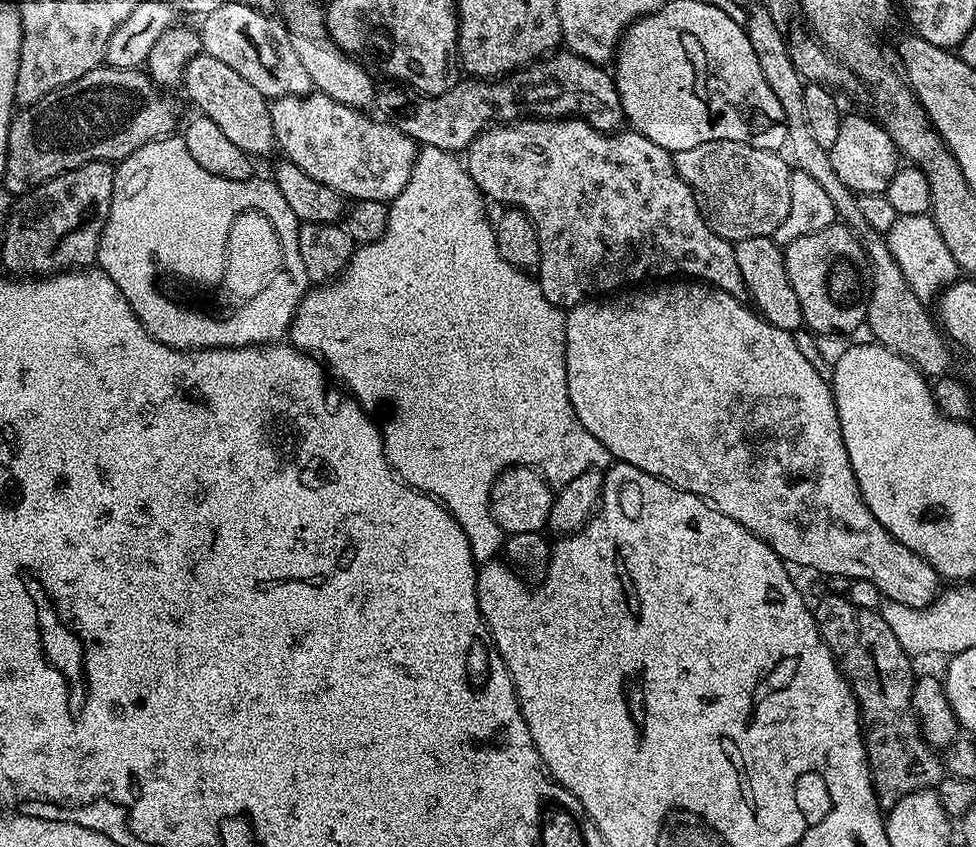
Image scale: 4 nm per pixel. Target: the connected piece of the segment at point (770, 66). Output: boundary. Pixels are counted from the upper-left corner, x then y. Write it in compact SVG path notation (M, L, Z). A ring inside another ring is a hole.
M757 4L752 8L749 7L743 26L750 38L750 46L754 46L754 54L758 54L758 66L762 66L762 78L766 78L766 86L770 86L770 90L774 90L774 98L778 98L778 102L782 106L782 114L786 114L786 126L788 127L786 152L791 163L799 171L810 174L810 178L815 178L825 188L830 202L834 202L837 217L859 236L864 253L868 255L870 287L867 289L866 328L876 335L873 336L875 343L884 345L892 352L897 352L899 356L905 356L917 370L924 373L925 377L947 377L949 375L948 367L952 364L952 352L947 348L949 345L939 332L935 321L932 322L924 310L925 301L919 300L915 296L914 290L903 277L898 262L888 249L885 237L881 233L875 232L866 222L866 218L862 218L862 210L858 210L857 195L844 185L842 178L838 178L838 174L834 174L834 165L830 163L828 149L818 146L817 140L810 134L810 126L806 122L806 109L804 109L806 81L803 76L798 74L798 70L790 58L785 33L783 31L780 33L781 25L763 5Z

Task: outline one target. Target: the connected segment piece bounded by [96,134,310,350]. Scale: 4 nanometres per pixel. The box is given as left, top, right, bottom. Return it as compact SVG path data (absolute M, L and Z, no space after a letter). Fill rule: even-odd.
M169 134L162 140L155 140L130 154L115 165L114 194L110 202L110 214L106 226L102 230L100 248L96 251L99 271L108 275L122 290L122 298L130 302L130 310L142 322L142 326L158 342L171 348L195 350L198 348L251 348L257 344L274 344L283 341L289 335L292 319L307 294L310 281L306 274L306 266L302 266L302 254L298 254L298 230L301 221L296 219L294 210L282 198L278 186L271 179L259 180L227 180L221 176L210 174L210 170L202 170L194 158L190 158L190 150L186 150L183 135ZM248 204L256 204L256 208L264 208L264 212L272 212L272 220L280 224L280 239L285 239L285 260L288 260L288 272L292 276L276 276L272 280L272 288L267 288L244 308L244 312L236 312L236 316L228 319L214 320L200 316L200 313L184 312L184 308L176 308L176 304L168 304L160 292L156 292L156 276L160 272L176 272L176 276L184 276L184 280L216 280L220 276L220 248L230 243L232 223L236 208L248 208Z

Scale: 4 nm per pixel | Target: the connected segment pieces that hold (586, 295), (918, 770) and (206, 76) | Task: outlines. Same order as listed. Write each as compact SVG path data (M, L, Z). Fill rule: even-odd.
M579 118L497 122L468 143L462 159L470 178L489 201L520 208L534 222L540 247L540 289L555 308L570 309L584 300L647 281L644 280L647 276L672 278L677 274L711 284L731 296L743 297L746 289L733 241L712 235L698 197L678 174L673 153L650 142L641 132L624 131L599 132ZM699 241L711 244L700 246Z
M824 596L814 604L816 625L824 645L831 650L840 667L840 673L847 680L856 695L860 707L860 723L864 738L864 754L868 757L868 771L872 774L872 789L876 791L876 798L881 809L889 810L915 791L935 789L945 778L945 761L925 742L920 734L920 723L912 705L912 676L913 657L906 650L902 650L902 642L894 638L894 630L886 626L875 607L863 608L860 604L851 604L844 596Z
M203 54L190 58L186 62L186 70L182 81L182 89L197 104L199 115L210 118L238 150L242 150L248 156L259 158L268 156L277 147L274 134L274 122L269 97L262 95L242 74L230 70L226 62L218 62L218 58Z

